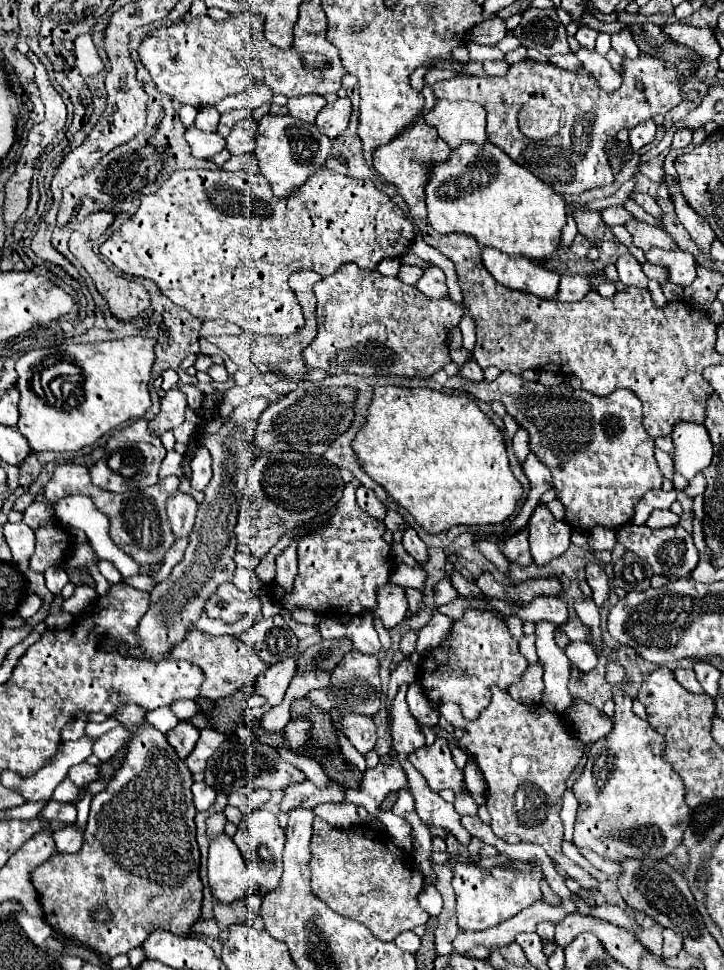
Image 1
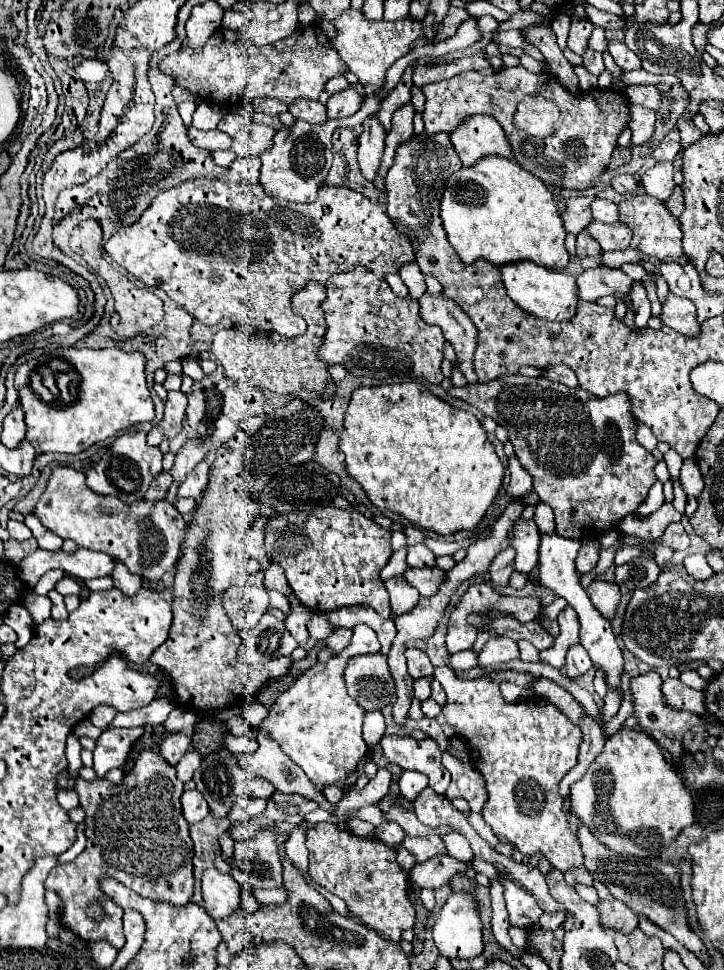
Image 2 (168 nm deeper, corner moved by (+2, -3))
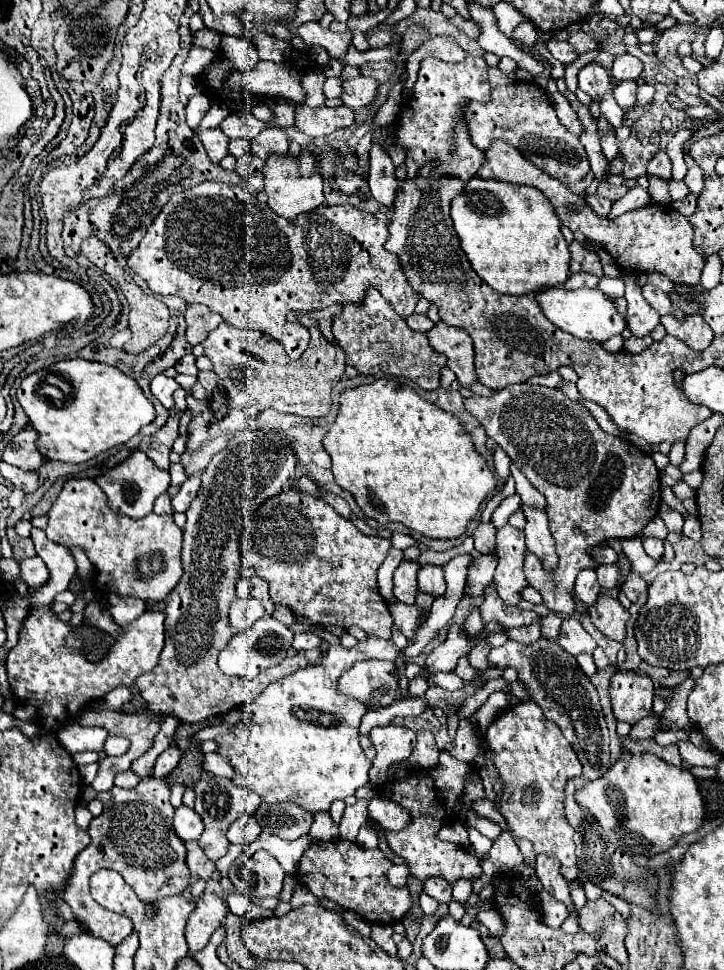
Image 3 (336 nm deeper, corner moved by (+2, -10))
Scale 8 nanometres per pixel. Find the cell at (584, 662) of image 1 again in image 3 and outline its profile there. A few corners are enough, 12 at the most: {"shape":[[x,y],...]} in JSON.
{"shape":[[581,653],[577,661],[587,677],[597,671],[593,655]]}

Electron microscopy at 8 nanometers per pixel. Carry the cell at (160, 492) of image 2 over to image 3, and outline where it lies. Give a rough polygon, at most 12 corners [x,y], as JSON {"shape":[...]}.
{"shape":[[167,493],[157,497],[153,513],[173,513]]}

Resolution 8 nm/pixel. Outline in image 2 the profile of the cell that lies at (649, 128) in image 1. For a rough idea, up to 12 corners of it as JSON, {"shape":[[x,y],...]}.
{"shape":[[629,106],[631,144],[645,144],[655,130],[655,112]]}

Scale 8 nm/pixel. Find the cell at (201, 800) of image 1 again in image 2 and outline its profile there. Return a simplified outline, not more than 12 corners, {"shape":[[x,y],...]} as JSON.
{"shape":[[185,790],[181,796],[183,816],[195,824],[209,814],[199,790]]}

